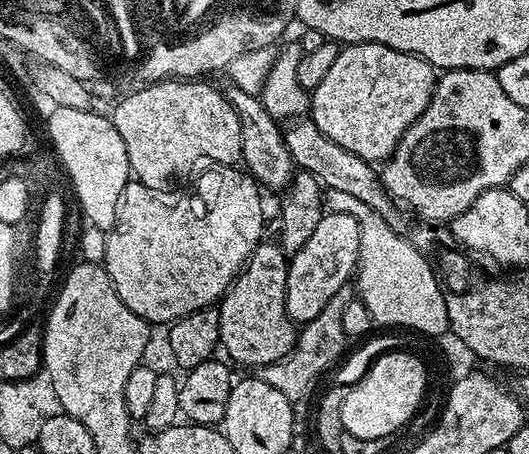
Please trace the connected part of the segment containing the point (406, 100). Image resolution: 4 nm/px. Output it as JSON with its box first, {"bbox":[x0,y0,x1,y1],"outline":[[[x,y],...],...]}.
{"bbox":[310,42,438,164],"outline":[[[354,42],[341,49],[338,60],[330,67],[330,72],[311,93],[310,119],[324,137],[341,148],[361,157],[371,164],[383,164],[392,157],[402,136],[418,120],[432,100],[438,77],[437,67],[416,54],[398,52],[377,42]]]}

